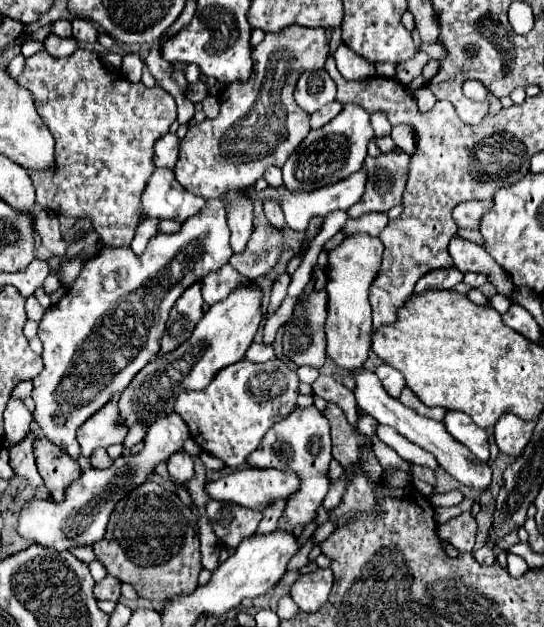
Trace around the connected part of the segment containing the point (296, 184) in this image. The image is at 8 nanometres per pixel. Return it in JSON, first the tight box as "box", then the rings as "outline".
{"box":[282,105,374,191],"outline":[[[344,105],[342,111],[328,125],[310,131],[304,143],[296,149],[296,153],[288,157],[288,161],[282,167],[284,187],[292,191],[312,191],[324,185],[334,185],[350,173],[360,171],[366,159],[366,147],[372,141],[372,137],[374,133],[370,125],[370,115],[364,109],[360,109],[360,105]]]}

